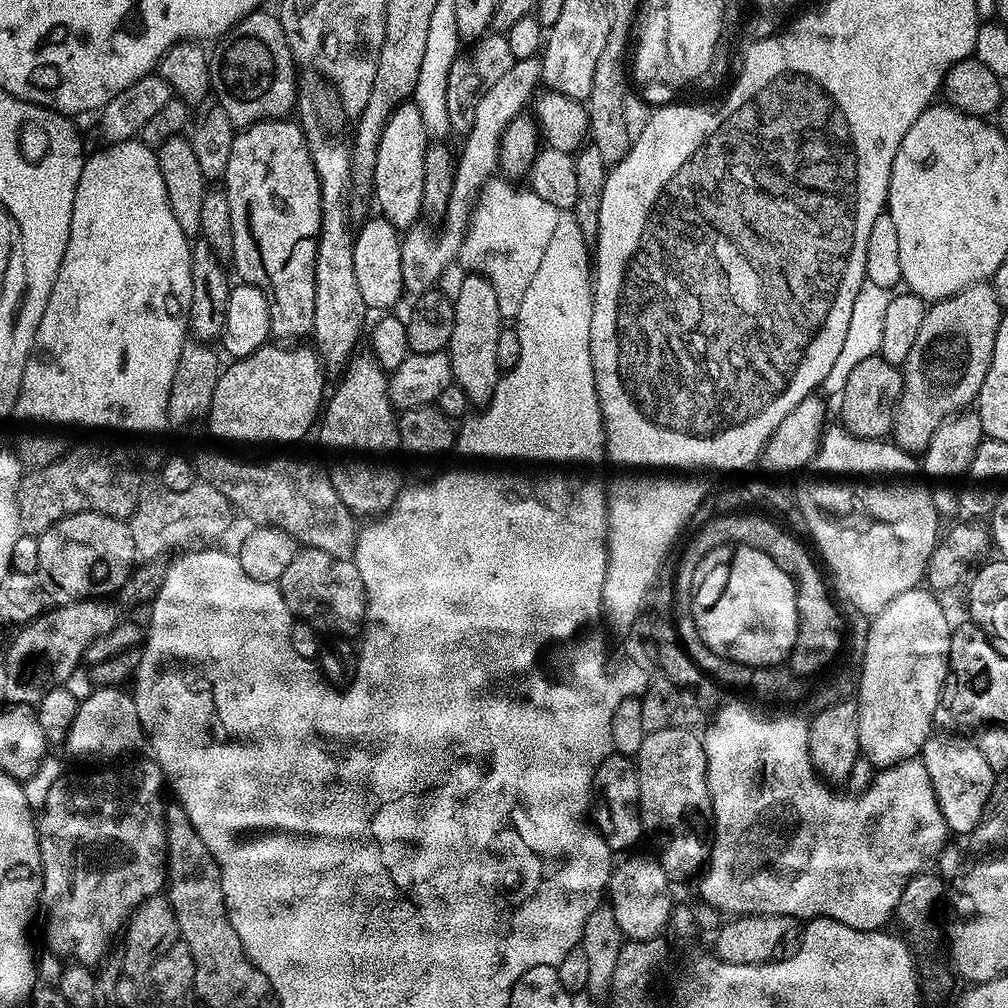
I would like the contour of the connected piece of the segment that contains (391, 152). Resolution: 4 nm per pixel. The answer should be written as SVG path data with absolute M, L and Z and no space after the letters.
M411 102L399 104L390 114L386 126L382 130L382 142L378 142L378 162L374 162L374 178L372 179L371 195L376 196L379 215L384 216L397 230L407 230L421 219L422 206L422 174L426 162L426 150L430 137L422 122L422 114L418 106Z

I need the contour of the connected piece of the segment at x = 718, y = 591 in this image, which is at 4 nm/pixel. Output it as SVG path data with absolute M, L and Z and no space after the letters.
M745 544L711 552L703 567L692 593L694 626L698 626L702 642L714 654L746 666L783 665L796 645L800 621L796 587L790 574L770 554Z

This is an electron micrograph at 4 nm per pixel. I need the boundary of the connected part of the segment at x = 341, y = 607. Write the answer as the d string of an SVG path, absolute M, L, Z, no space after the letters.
M301 547L278 583L288 611L296 620L306 621L321 634L333 632L331 635L336 638L352 638L361 631L366 614L366 590L362 586L362 574L358 574L351 559L334 558L326 550Z

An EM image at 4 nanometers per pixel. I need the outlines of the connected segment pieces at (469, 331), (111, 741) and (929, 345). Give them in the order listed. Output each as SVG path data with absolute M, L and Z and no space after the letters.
M464 274L454 291L454 303L454 334L450 334L446 349L452 367L452 379L462 386L473 405L483 406L494 394L502 375L498 362L498 334L502 327L498 297L494 294L494 286L485 276Z
M123 687L91 689L88 697L80 700L78 710L74 714L74 722L70 722L66 748L76 756L120 756L131 748L136 748L144 740L144 729L138 722L138 710L134 706L131 695Z
M988 282L971 284L929 307L918 329L918 339L902 365L904 385L890 433L899 448L923 453L944 420L975 405L982 382L986 382L986 370L990 370L1001 315L1000 303Z

